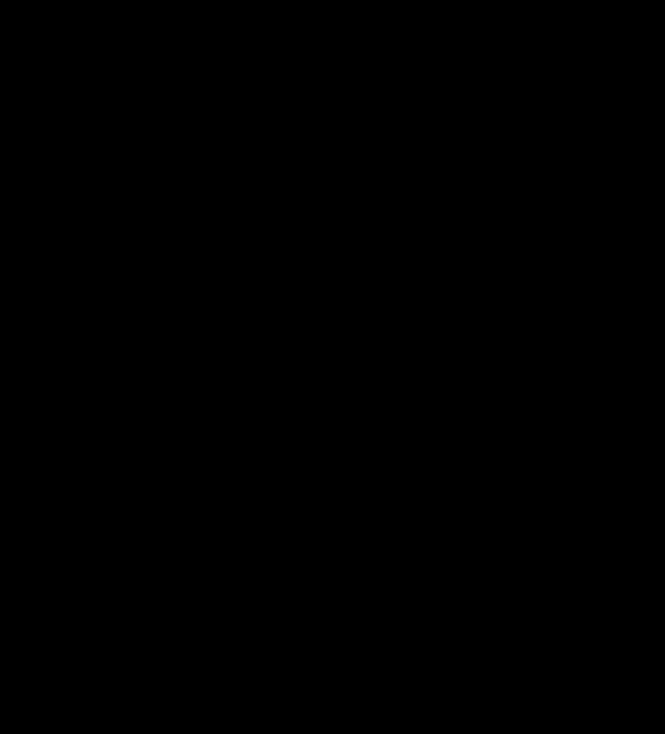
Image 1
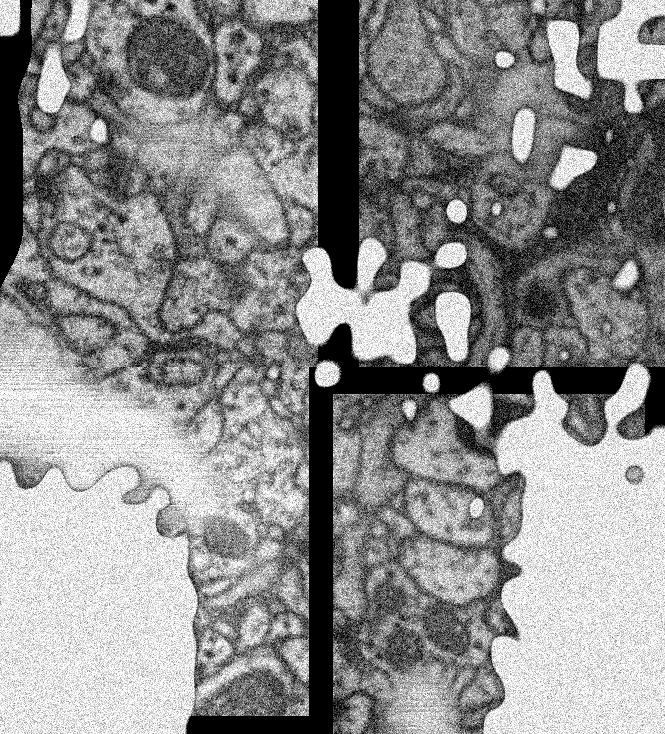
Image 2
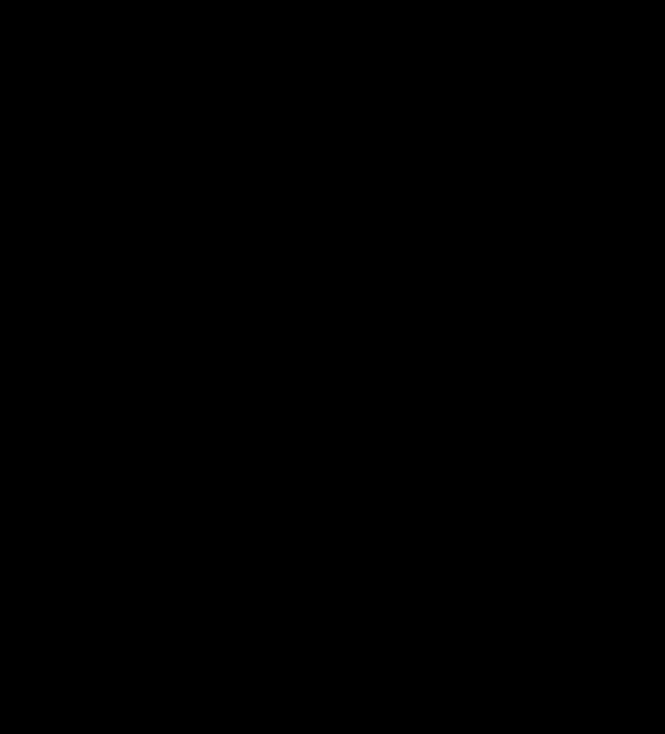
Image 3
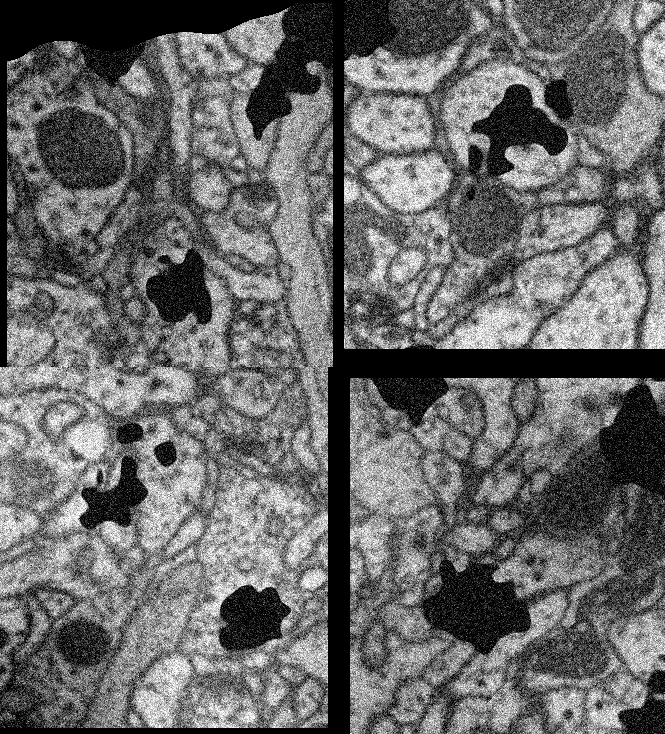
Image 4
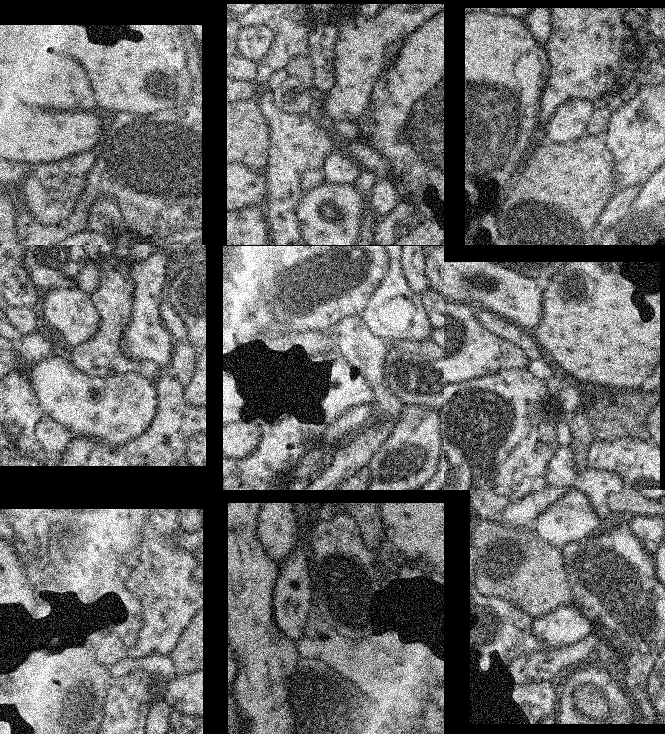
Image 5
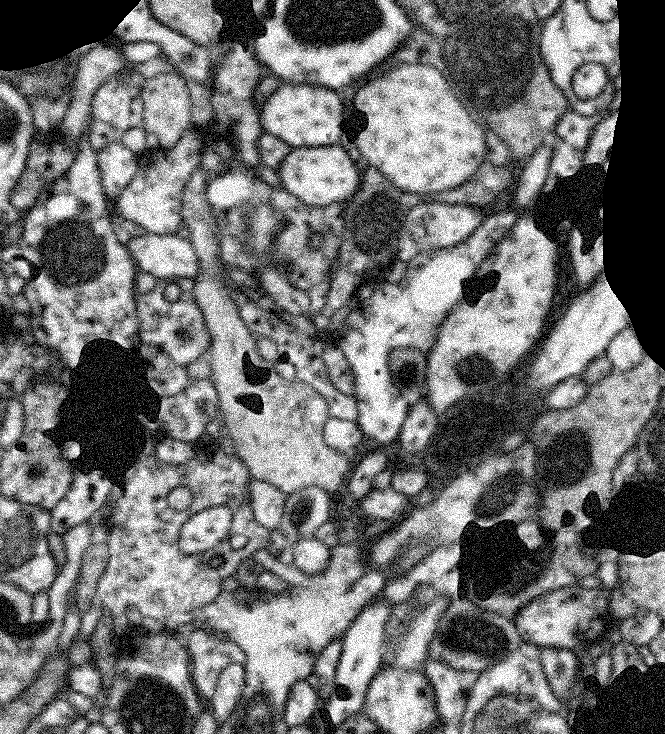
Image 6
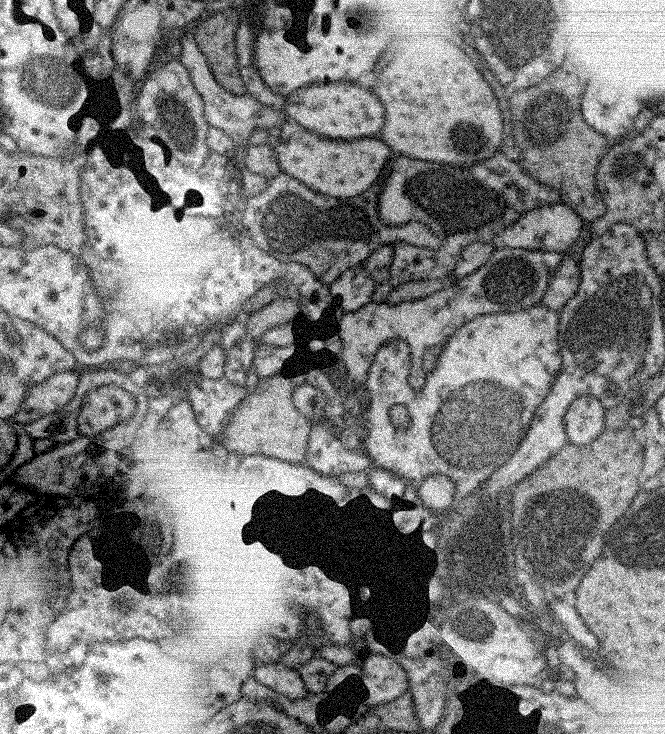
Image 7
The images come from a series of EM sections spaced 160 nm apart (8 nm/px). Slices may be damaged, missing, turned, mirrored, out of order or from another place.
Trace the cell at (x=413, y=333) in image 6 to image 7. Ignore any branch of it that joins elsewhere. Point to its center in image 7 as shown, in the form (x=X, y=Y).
(x=511, y=280)

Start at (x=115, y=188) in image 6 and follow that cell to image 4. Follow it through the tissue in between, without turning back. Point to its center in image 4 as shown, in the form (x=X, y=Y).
(x=208, y=189)

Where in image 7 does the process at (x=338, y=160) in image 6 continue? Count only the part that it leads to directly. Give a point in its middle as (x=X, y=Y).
(x=345, y=169)

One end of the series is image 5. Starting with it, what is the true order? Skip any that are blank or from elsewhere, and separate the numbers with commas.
5, 7, 2, 4, 6

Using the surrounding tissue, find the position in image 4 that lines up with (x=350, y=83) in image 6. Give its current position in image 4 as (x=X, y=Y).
(x=450, y=92)

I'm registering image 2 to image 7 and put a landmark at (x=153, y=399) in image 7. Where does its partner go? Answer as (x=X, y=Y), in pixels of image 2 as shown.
(x=228, y=369)

